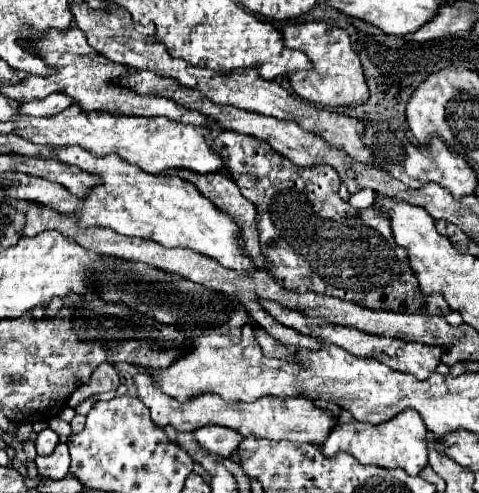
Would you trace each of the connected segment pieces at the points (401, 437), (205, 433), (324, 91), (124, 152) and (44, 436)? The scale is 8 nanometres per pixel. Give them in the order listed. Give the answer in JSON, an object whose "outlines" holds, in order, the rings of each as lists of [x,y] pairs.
{"outlines":[[[[412,408],[400,412],[392,420],[384,424],[366,424],[366,422],[348,422],[336,424],[322,444],[324,456],[334,456],[336,452],[350,452],[358,462],[372,464],[380,468],[402,468],[406,474],[416,476],[422,468],[428,466],[428,452],[426,452],[428,430],[420,418],[420,414]]],[[[202,426],[192,434],[204,450],[224,458],[230,456],[230,452],[234,452],[242,442],[242,436],[238,436],[238,432],[224,426]]],[[[302,22],[302,24],[286,24],[282,28],[282,40],[288,48],[302,50],[308,54],[312,68],[310,70],[298,70],[288,74],[290,86],[294,92],[308,100],[322,104],[326,108],[334,106],[352,106],[352,104],[362,104],[366,102],[368,88],[364,80],[364,72],[358,60],[358,54],[352,50],[350,38],[346,30],[326,24],[326,22]]],[[[76,104],[66,108],[64,112],[49,116],[46,120],[40,120],[36,124],[42,124],[42,132],[31,130],[29,141],[40,145],[51,146],[82,146],[94,156],[104,156],[110,152],[116,152],[124,160],[130,160],[132,164],[138,164],[144,172],[150,174],[162,174],[170,168],[186,168],[198,174],[212,174],[212,172],[228,172],[224,158],[210,146],[208,136],[212,134],[206,126],[192,126],[182,124],[176,120],[168,120],[162,116],[154,118],[140,118],[140,116],[110,116],[106,112],[82,112]]],[[[50,428],[42,430],[38,434],[38,438],[36,438],[36,450],[38,450],[38,454],[44,454],[44,456],[54,452],[56,444],[58,444],[58,434],[54,430],[50,430]]]]}

